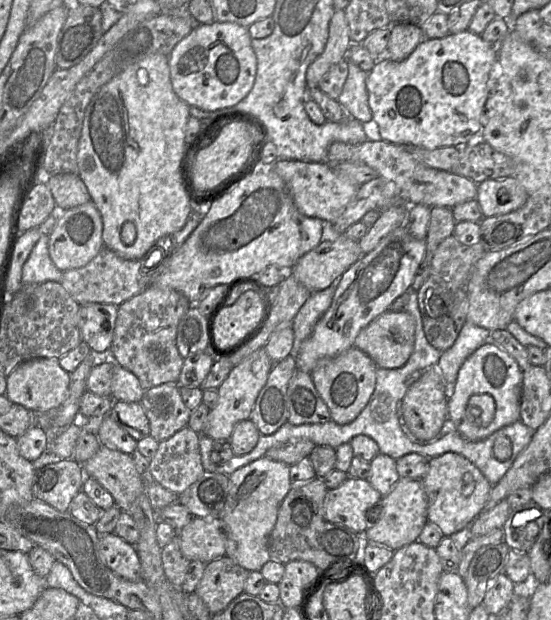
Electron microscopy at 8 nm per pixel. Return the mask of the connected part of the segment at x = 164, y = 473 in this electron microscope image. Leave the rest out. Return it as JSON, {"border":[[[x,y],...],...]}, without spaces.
{"border":[[[186,426],[159,442],[154,457],[150,459],[149,475],[177,495],[184,492],[205,471],[201,461],[200,436]]]}

